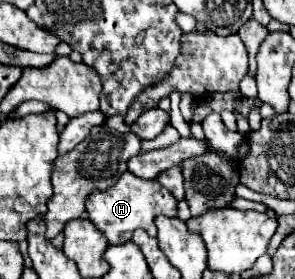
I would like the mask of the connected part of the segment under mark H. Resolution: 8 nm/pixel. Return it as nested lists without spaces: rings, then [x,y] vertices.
[[[124,172],[112,188],[104,192],[92,192],[92,196],[88,196],[86,212],[90,214],[90,222],[104,234],[108,244],[124,244],[132,238],[136,228],[144,228],[150,236],[156,236],[154,218],[160,214],[178,216],[176,204],[178,200],[172,196],[172,192],[168,192],[156,180],[144,180],[132,172]]]

